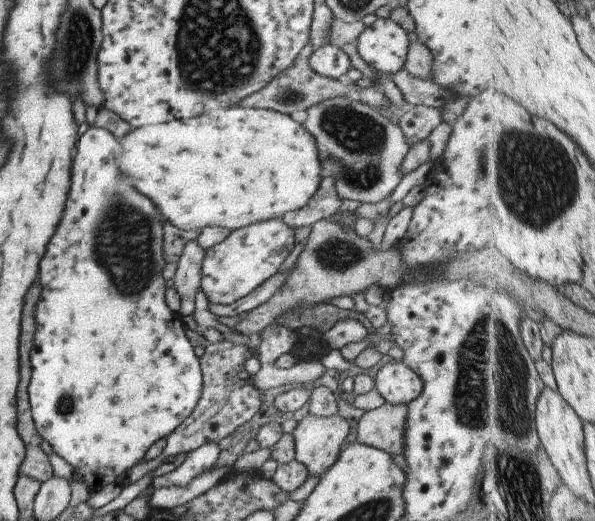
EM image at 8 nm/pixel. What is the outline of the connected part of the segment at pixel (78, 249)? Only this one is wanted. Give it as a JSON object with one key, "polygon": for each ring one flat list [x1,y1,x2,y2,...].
{"polygon":[[91,126,78,141,78,153,72,165,72,191,68,195,68,209,40,265,42,291,40,291,40,301,36,303,34,309,36,333,30,351,32,381,28,385,28,397,30,397,30,409,36,429,54,448,54,452,74,468,74,478,86,483,91,492,100,489,104,484,114,483,120,475,124,475,133,465,142,461,151,445,159,439,167,438,192,413,203,388,201,364,186,336,189,323,167,304,168,289,165,284,167,281,163,276,163,267,167,263,163,250,164,219,156,209,156,205,152,205,152,201,148,201,148,197,142,195,138,188,135,188,133,181,121,172,116,163,117,156,122,152,120,143,122,141,116,139,108,130,96,126]]}

